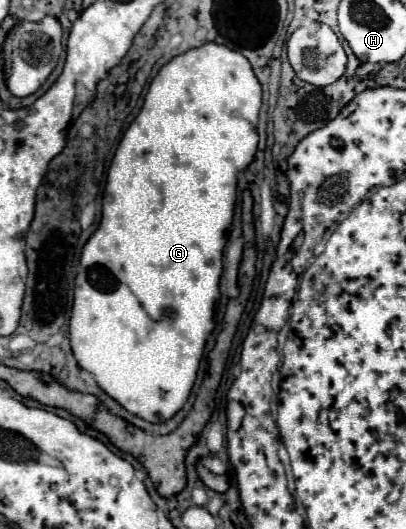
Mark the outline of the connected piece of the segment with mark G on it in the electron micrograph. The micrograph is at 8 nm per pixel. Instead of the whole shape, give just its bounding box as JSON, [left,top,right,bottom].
[69,41,262,423]

